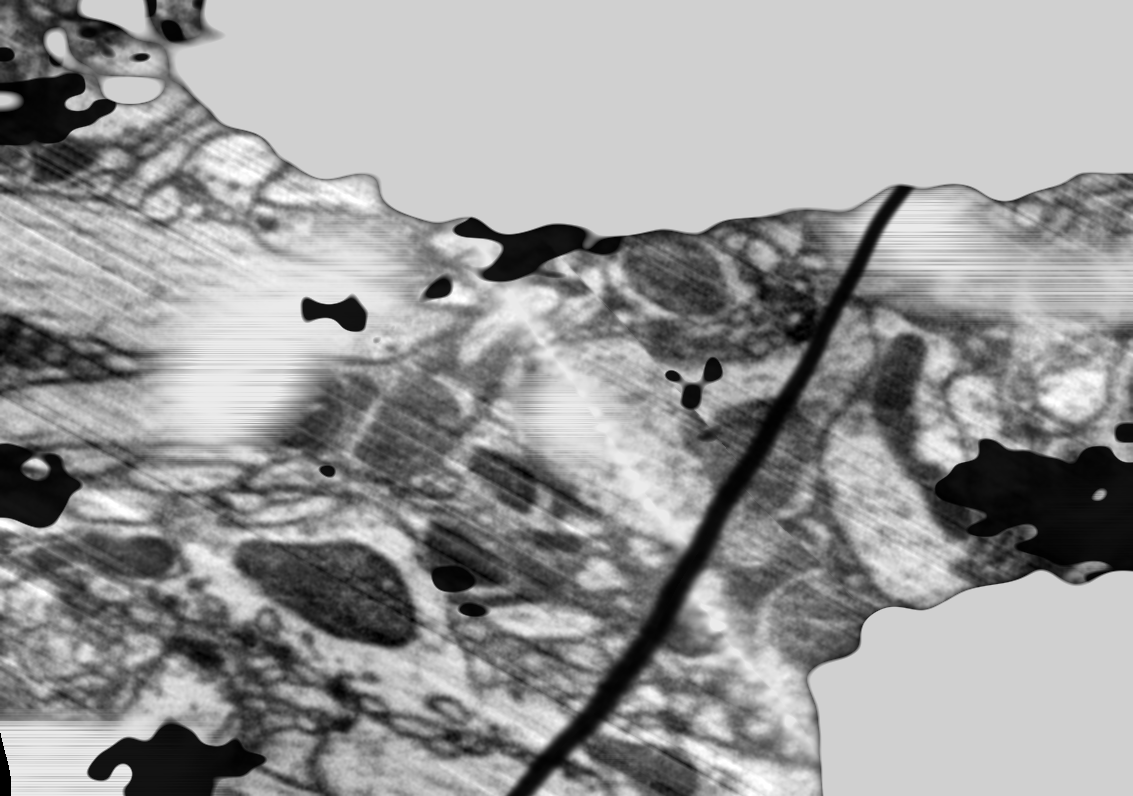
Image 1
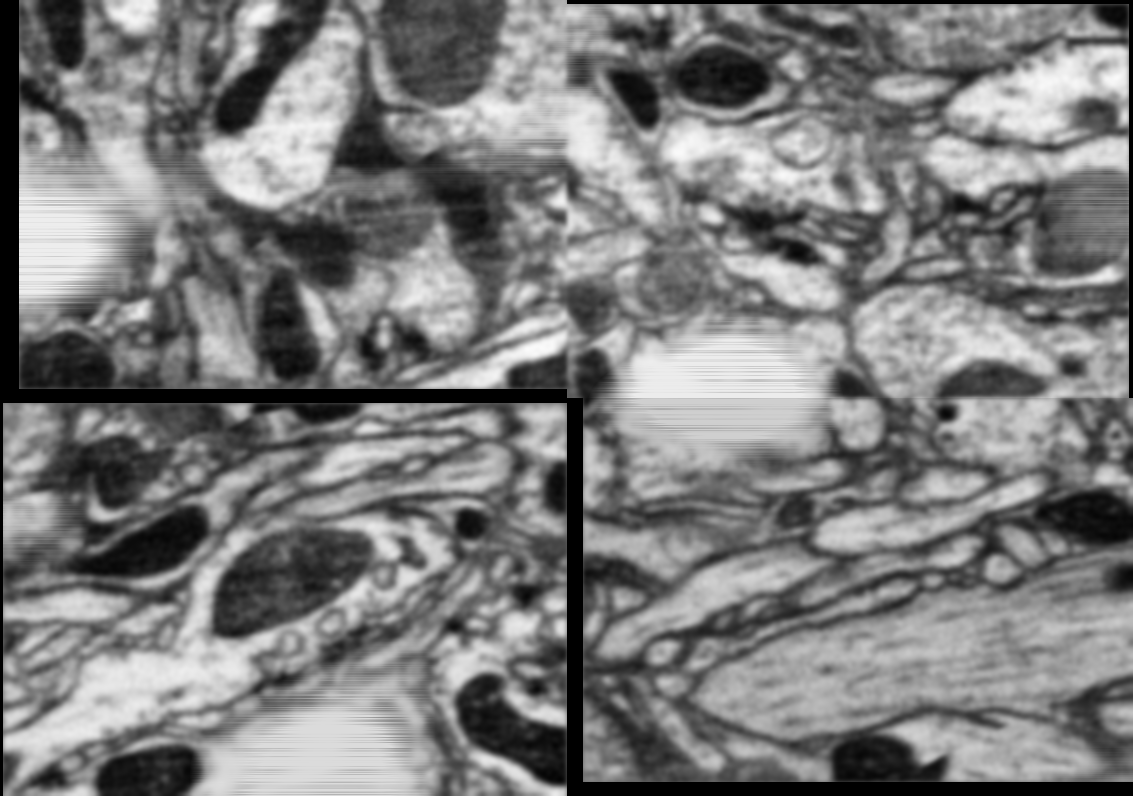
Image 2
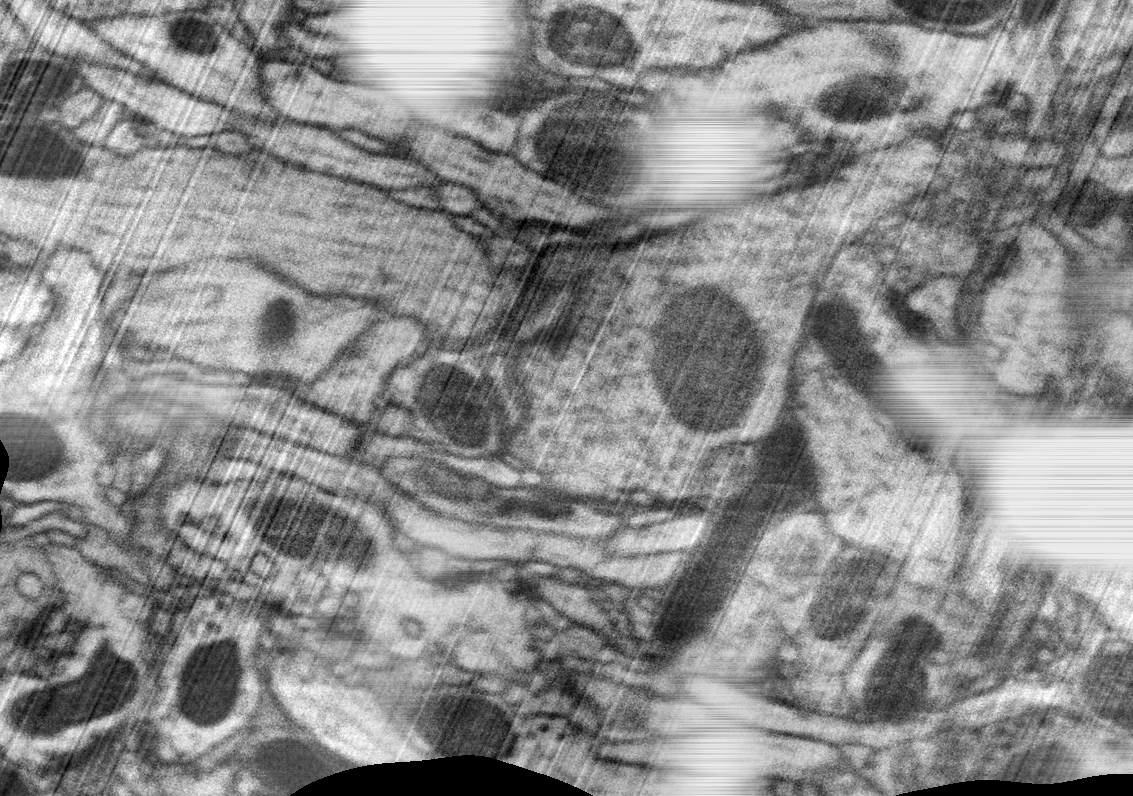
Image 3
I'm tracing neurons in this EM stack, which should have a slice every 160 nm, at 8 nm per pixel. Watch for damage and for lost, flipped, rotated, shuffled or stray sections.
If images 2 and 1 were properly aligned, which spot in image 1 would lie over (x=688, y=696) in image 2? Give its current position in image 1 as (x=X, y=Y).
(x=487, y=316)

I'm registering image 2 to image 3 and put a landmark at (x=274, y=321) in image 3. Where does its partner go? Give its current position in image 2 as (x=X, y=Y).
(x=866, y=763)

